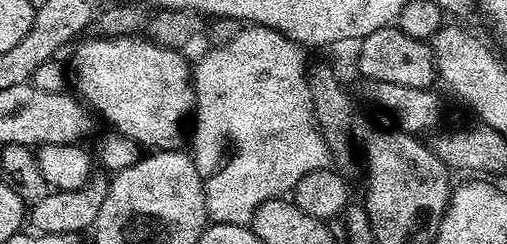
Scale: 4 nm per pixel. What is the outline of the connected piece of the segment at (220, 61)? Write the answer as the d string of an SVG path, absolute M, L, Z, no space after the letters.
M249 24L244 28L240 36L235 38L231 43L226 43L225 46L211 46L207 51L209 53L206 54L200 62L195 62L194 72L192 74L192 86L196 92L196 112L194 114L194 124L190 129L190 145L192 141L192 149L190 148L190 153L198 167L198 175L204 184L204 198L206 199L206 211L208 212L209 222L218 225L248 225L250 218L252 218L252 216L258 211L258 207L262 207L262 203L266 203L275 197L283 198L285 195L291 194L293 187L298 183L298 179L302 179L302 175L310 175L310 171L329 168L329 166L333 164L332 152L329 151L328 141L324 138L323 133L320 131L320 125L316 122L314 107L312 106L312 96L310 95L310 87L308 86L308 69L306 68L306 64L304 65L305 50L298 42L290 40L286 35L279 33L277 29L271 29L265 25Z

